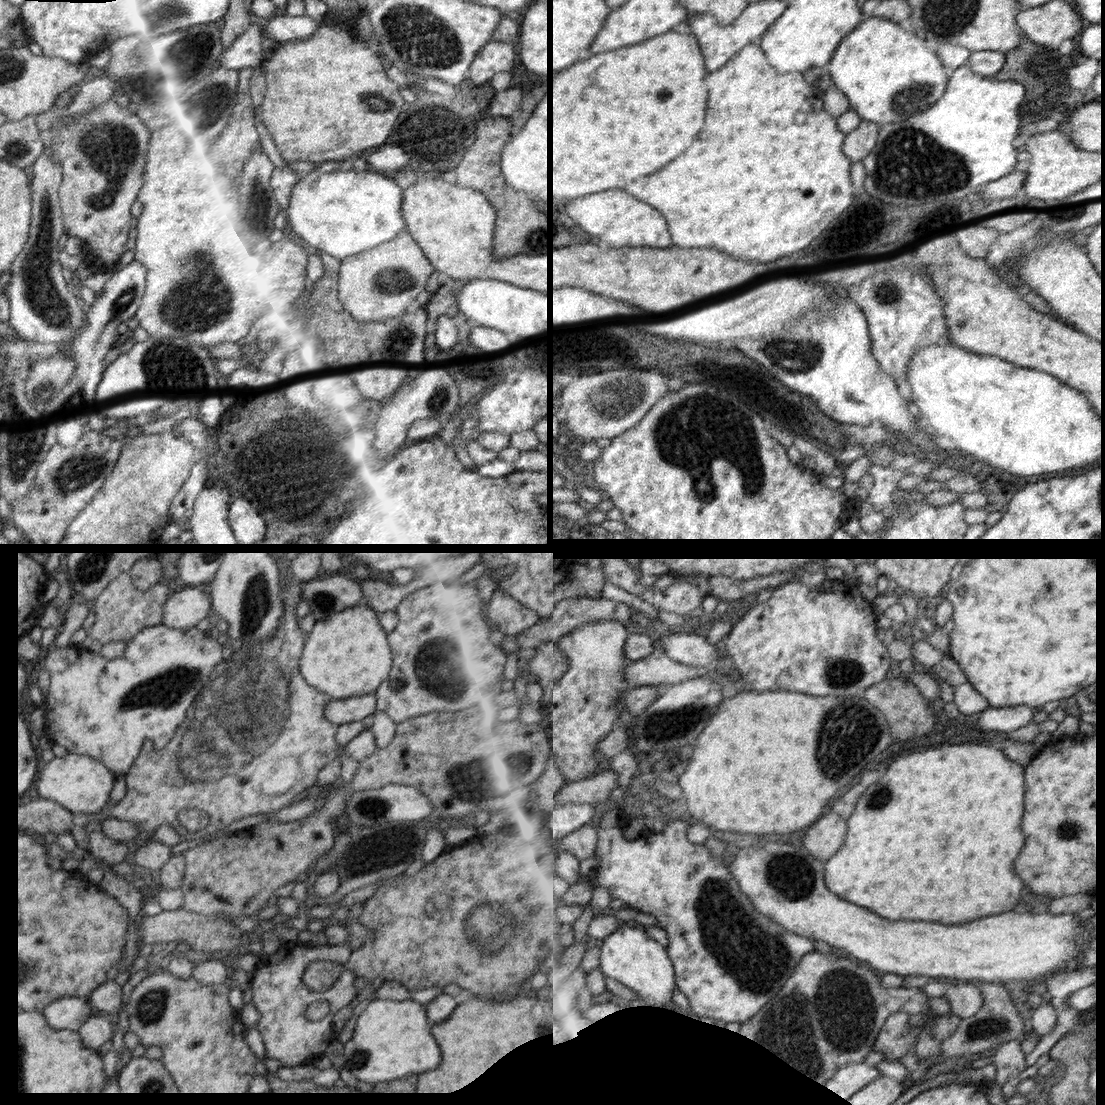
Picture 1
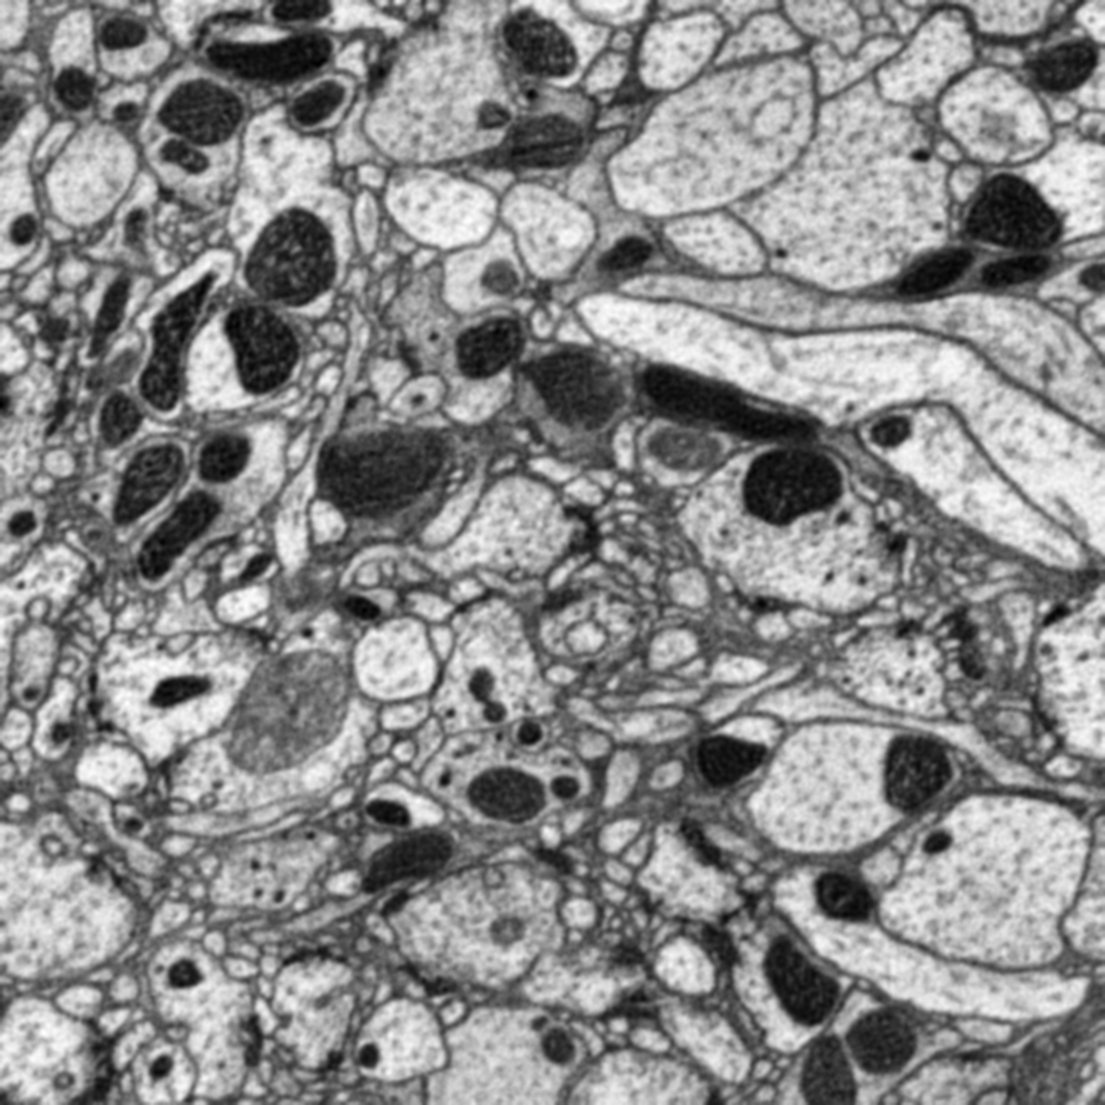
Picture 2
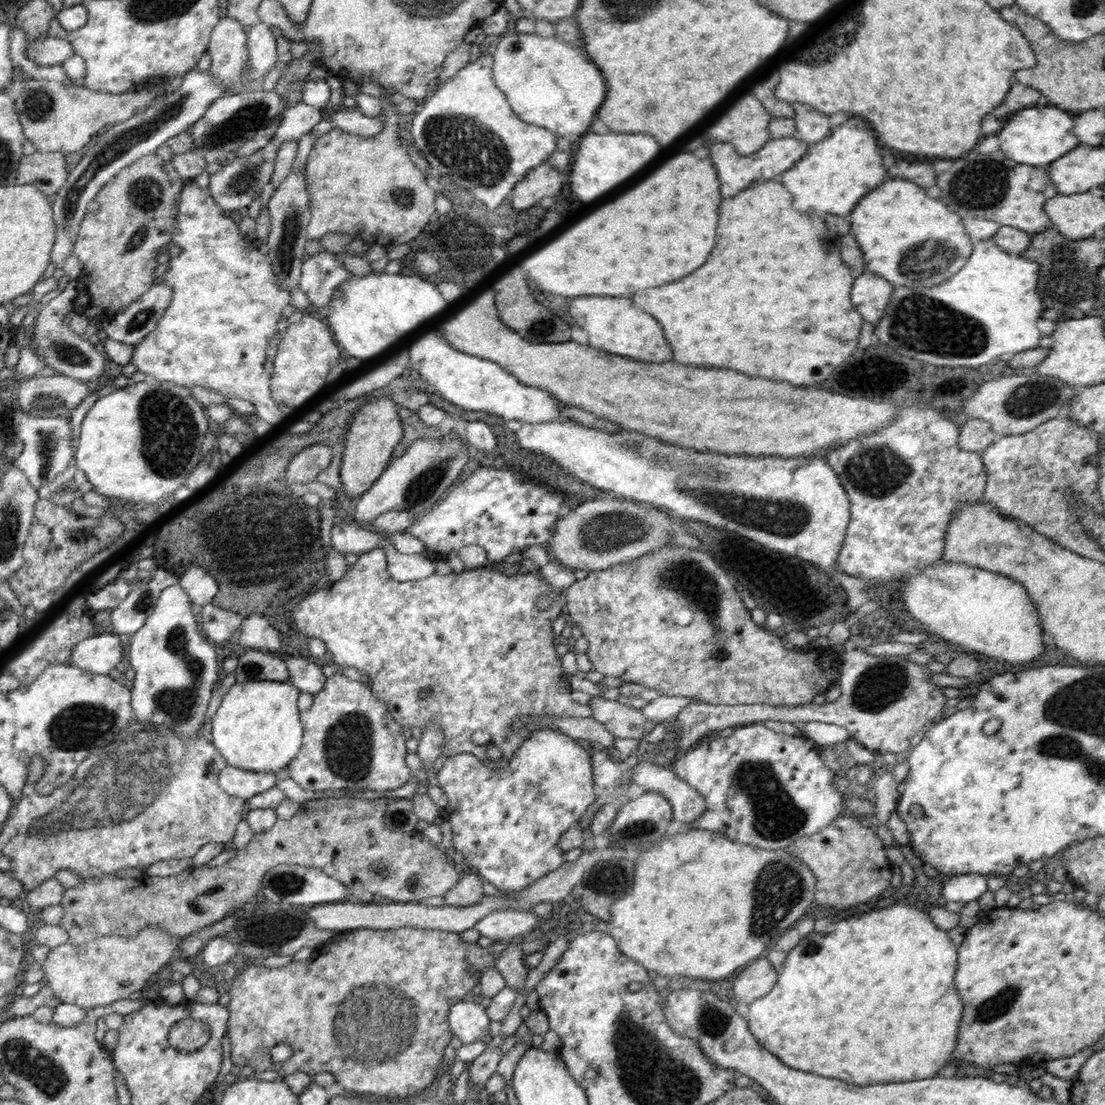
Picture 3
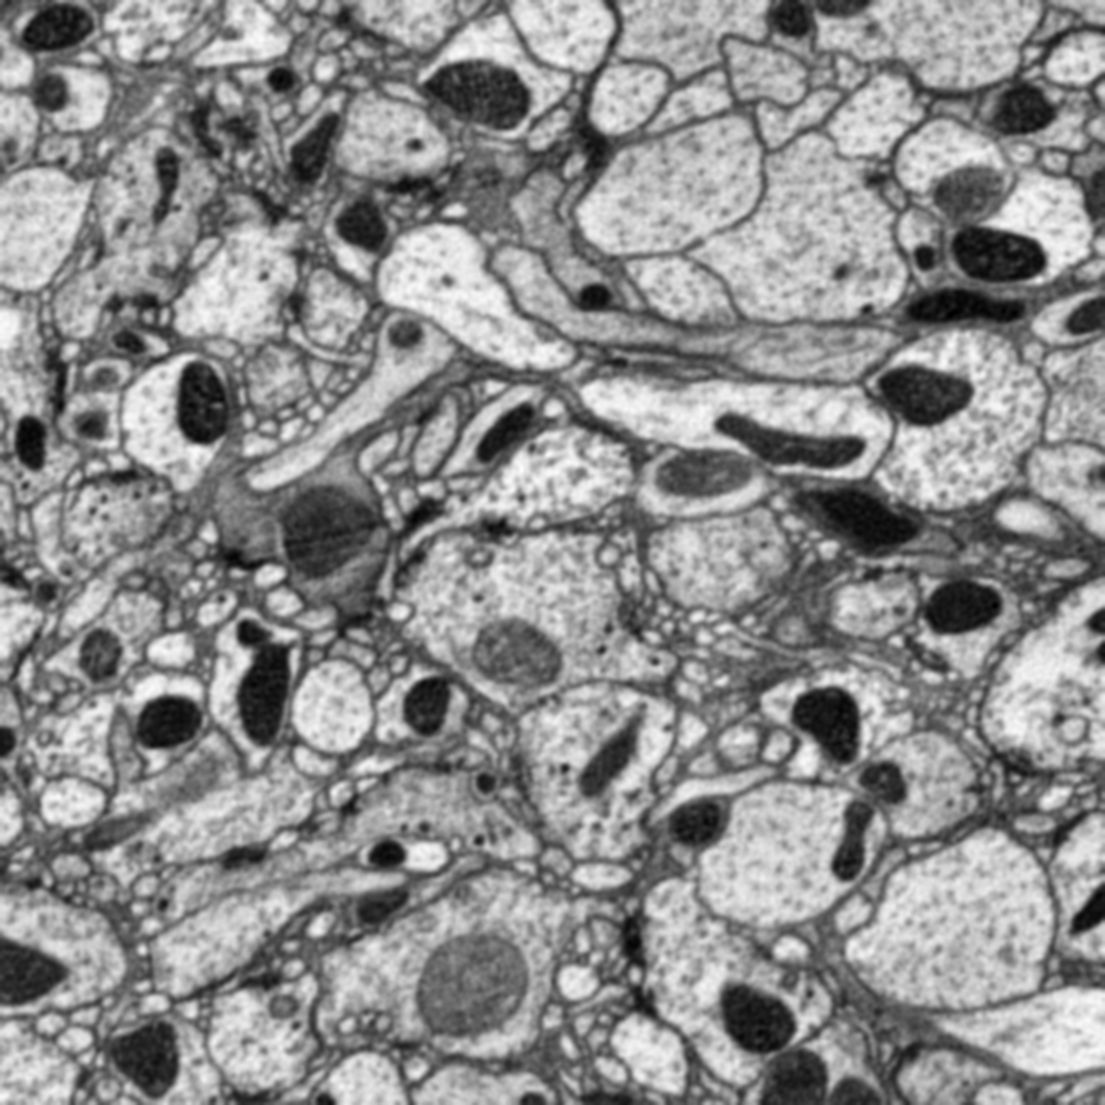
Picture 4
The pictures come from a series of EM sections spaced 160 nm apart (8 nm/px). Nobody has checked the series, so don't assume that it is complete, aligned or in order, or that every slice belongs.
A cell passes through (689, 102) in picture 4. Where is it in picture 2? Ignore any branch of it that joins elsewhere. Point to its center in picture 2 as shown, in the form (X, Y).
(769, 33)

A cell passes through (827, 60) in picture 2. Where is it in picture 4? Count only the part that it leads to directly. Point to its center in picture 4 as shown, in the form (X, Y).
(776, 125)

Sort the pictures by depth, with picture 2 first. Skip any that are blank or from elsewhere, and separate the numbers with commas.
2, 1, 3, 4

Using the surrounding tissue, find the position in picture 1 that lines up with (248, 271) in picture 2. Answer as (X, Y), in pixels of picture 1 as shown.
(152, 302)

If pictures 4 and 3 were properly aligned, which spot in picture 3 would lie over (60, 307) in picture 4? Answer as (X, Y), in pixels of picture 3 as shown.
(27, 328)

